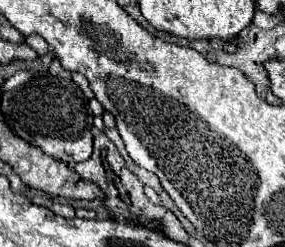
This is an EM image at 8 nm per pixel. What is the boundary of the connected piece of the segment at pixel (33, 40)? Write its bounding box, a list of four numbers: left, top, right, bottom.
[26,34,50,56]

